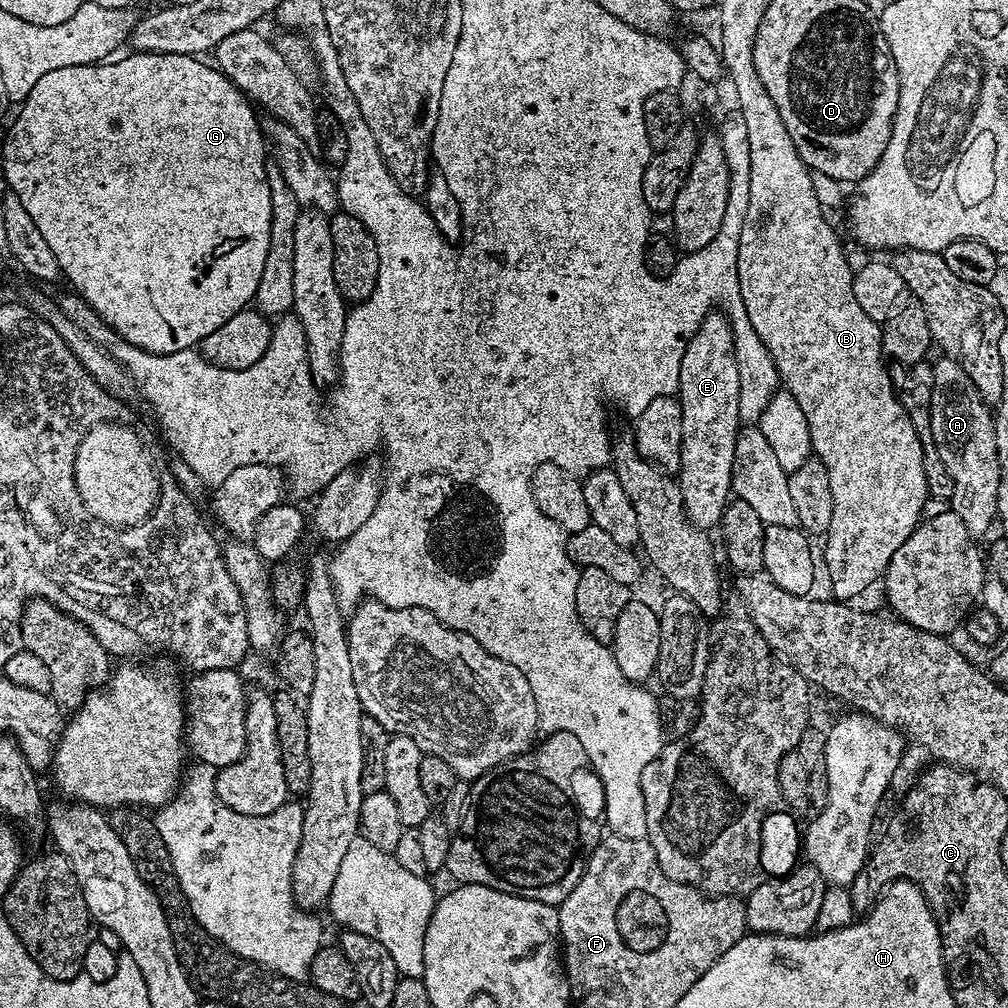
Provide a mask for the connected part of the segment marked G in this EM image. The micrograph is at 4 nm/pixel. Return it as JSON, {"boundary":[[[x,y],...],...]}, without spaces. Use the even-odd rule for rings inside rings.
{"boundary":[[[133,51],[131,55],[124,56],[121,60],[113,59],[111,62],[92,63],[87,66],[62,66],[58,70],[50,70],[50,74],[46,78],[38,78],[34,90],[30,90],[30,94],[19,107],[21,110],[16,116],[16,121],[8,128],[8,137],[4,140],[2,175],[8,179],[11,195],[20,199],[22,206],[26,206],[26,214],[30,214],[30,218],[34,218],[38,230],[42,230],[42,238],[46,238],[46,246],[50,246],[50,250],[54,250],[54,258],[58,258],[58,266],[63,279],[65,281],[68,279],[72,283],[71,291],[95,310],[115,332],[122,334],[122,338],[126,342],[154,354],[174,354],[178,350],[196,348],[200,341],[206,338],[206,334],[218,330],[218,326],[222,326],[222,322],[234,318],[234,314],[238,314],[243,308],[249,307],[255,301],[258,282],[262,282],[262,269],[266,266],[266,250],[270,250],[272,211],[270,210],[270,186],[266,182],[266,141],[258,116],[256,120],[255,110],[257,111],[257,109],[250,103],[248,96],[241,92],[219,68],[211,63],[208,63],[209,65],[203,64],[203,59],[195,56],[183,56],[182,54]]]}

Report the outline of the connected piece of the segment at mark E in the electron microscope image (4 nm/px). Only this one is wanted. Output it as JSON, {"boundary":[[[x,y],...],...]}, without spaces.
{"boundary":[[[719,310],[709,312],[708,316],[698,326],[698,330],[694,334],[694,338],[690,338],[690,342],[686,346],[686,350],[682,354],[682,366],[680,367],[680,386],[678,389],[678,399],[680,409],[682,410],[682,446],[680,447],[680,470],[678,473],[678,483],[682,490],[682,498],[684,499],[684,513],[688,515],[691,524],[695,524],[701,530],[709,530],[708,528],[716,528],[720,523],[720,519],[724,517],[724,508],[728,505],[730,493],[732,492],[732,463],[736,457],[736,437],[738,429],[741,427],[740,418],[740,366],[736,362],[736,338],[732,335],[732,322]]]}

